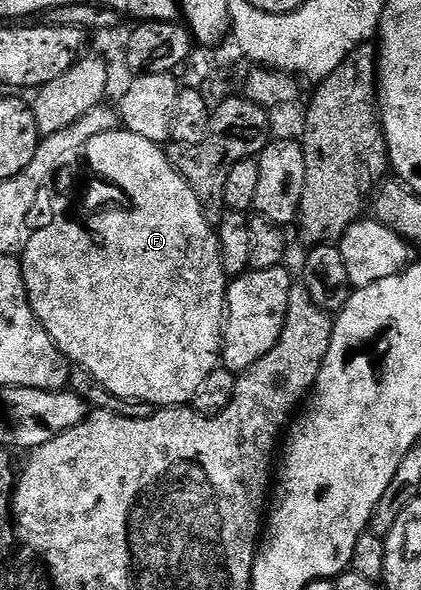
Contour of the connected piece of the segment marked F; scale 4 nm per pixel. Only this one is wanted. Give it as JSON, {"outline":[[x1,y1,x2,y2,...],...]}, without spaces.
{"outline":[[119,128,112,132,104,132,100,136,92,136,84,151,84,162,87,167,98,166,106,178,114,178,114,182,126,186,126,191,138,202,138,210,132,216,107,216,94,218,86,230,82,226,57,226,54,221,46,224,43,230,34,230,26,241,26,249,20,255,22,275,26,291,30,297,30,307,36,312,40,324,52,336,52,340,60,348,60,352,70,359,75,367,86,370,108,392,128,399,129,402,144,402,151,408,173,408,193,403,198,389,208,380,208,376,219,369,222,356,222,332,226,325,226,287,228,279,222,267,222,257,218,247,218,235,215,227,204,220,204,210,200,208,200,200,196,200,196,192,180,176,180,172,168,160,165,149,152,140,144,140,144,136,136,136,136,132]]}

